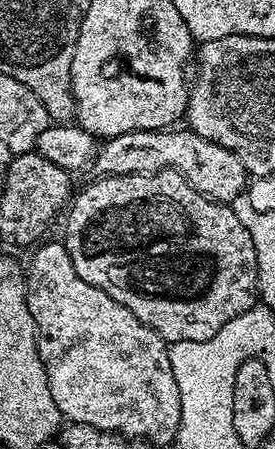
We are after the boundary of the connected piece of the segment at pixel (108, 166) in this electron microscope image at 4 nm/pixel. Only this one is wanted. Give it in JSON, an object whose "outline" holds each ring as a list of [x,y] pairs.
{"outline":[[[175,127],[170,131],[138,129],[125,135],[108,137],[98,146],[93,169],[96,169],[96,174],[113,177],[175,169],[182,177],[187,178],[187,182],[197,192],[211,201],[234,202],[246,190],[243,188],[249,182],[249,174],[241,159],[237,159],[233,151],[225,151],[225,147],[209,143],[209,139],[201,139],[201,135],[192,133],[190,128],[179,128]]]}

